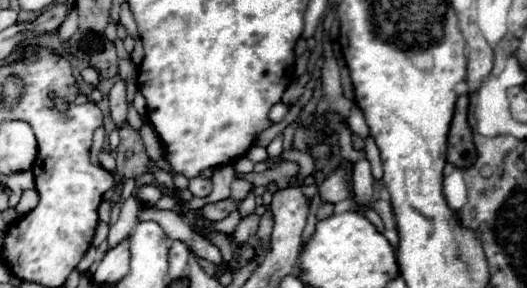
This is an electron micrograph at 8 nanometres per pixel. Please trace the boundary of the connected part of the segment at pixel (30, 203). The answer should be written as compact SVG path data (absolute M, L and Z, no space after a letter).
M34 189L22 191L22 197L20 197L18 205L16 205L16 213L20 213L20 215L28 213L32 207L36 207L36 199L38 199L38 195L36 195Z

